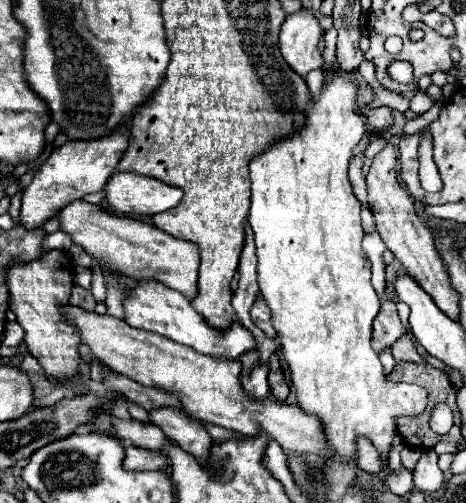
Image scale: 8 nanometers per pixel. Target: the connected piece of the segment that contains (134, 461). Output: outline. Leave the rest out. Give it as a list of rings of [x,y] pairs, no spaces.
[[[137,446],[125,448],[125,460],[123,468],[127,470],[165,470],[169,460],[159,452],[149,452]]]

